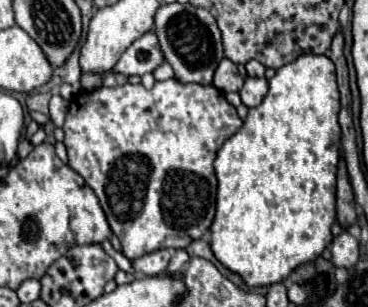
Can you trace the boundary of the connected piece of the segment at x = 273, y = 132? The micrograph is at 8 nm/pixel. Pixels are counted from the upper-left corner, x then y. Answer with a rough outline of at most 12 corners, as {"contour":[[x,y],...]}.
{"contour":[[301,55],[215,157],[211,251],[247,287],[333,239],[333,61]]}

